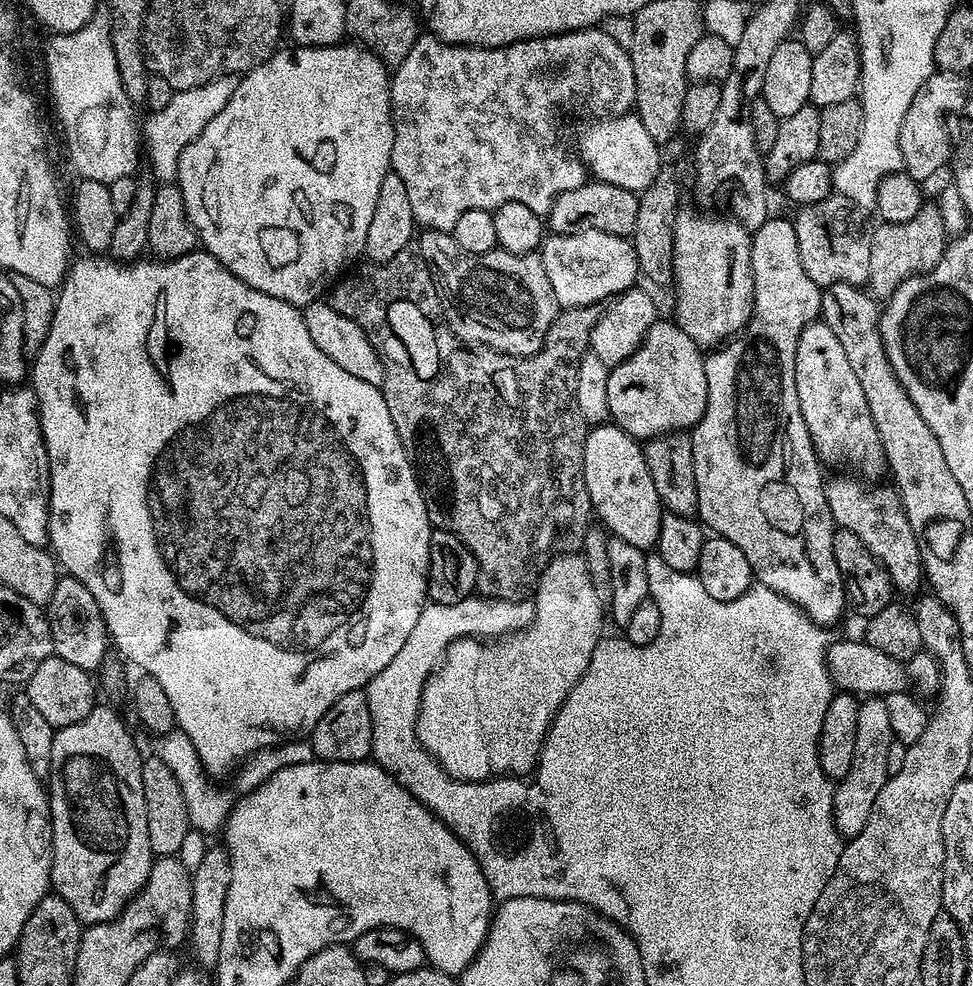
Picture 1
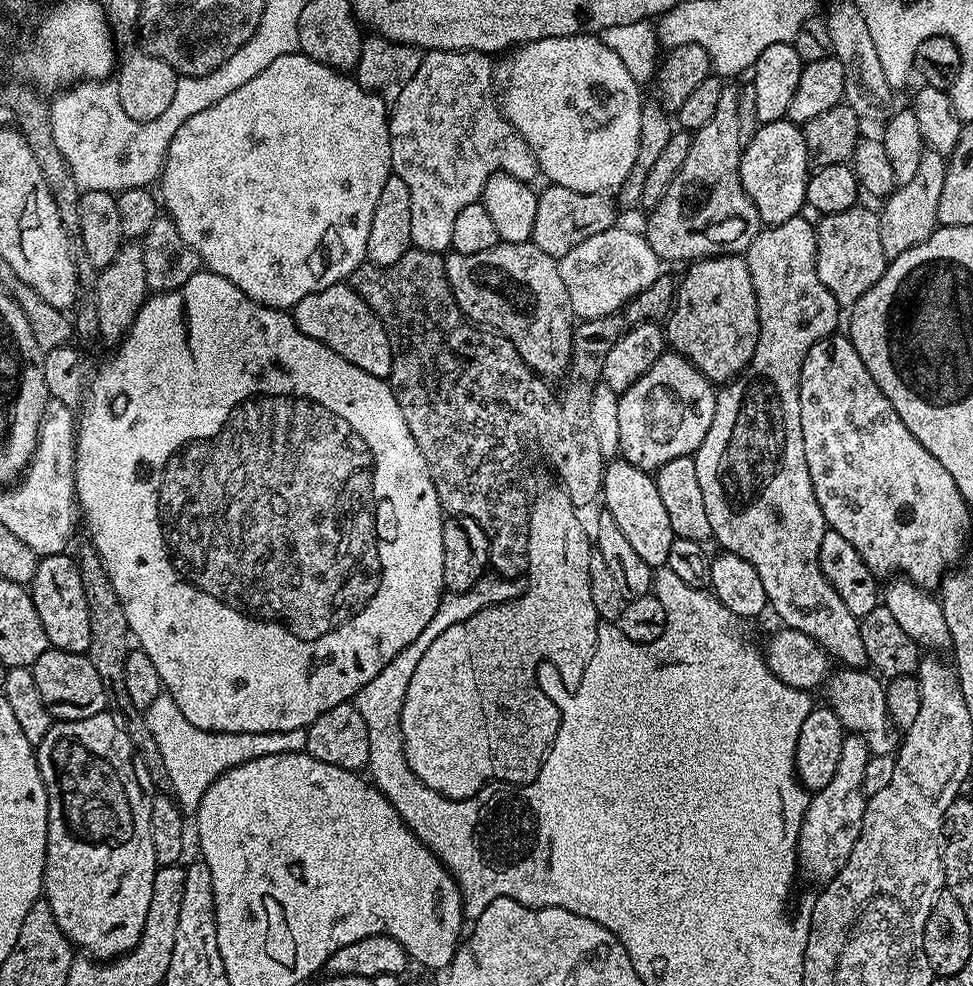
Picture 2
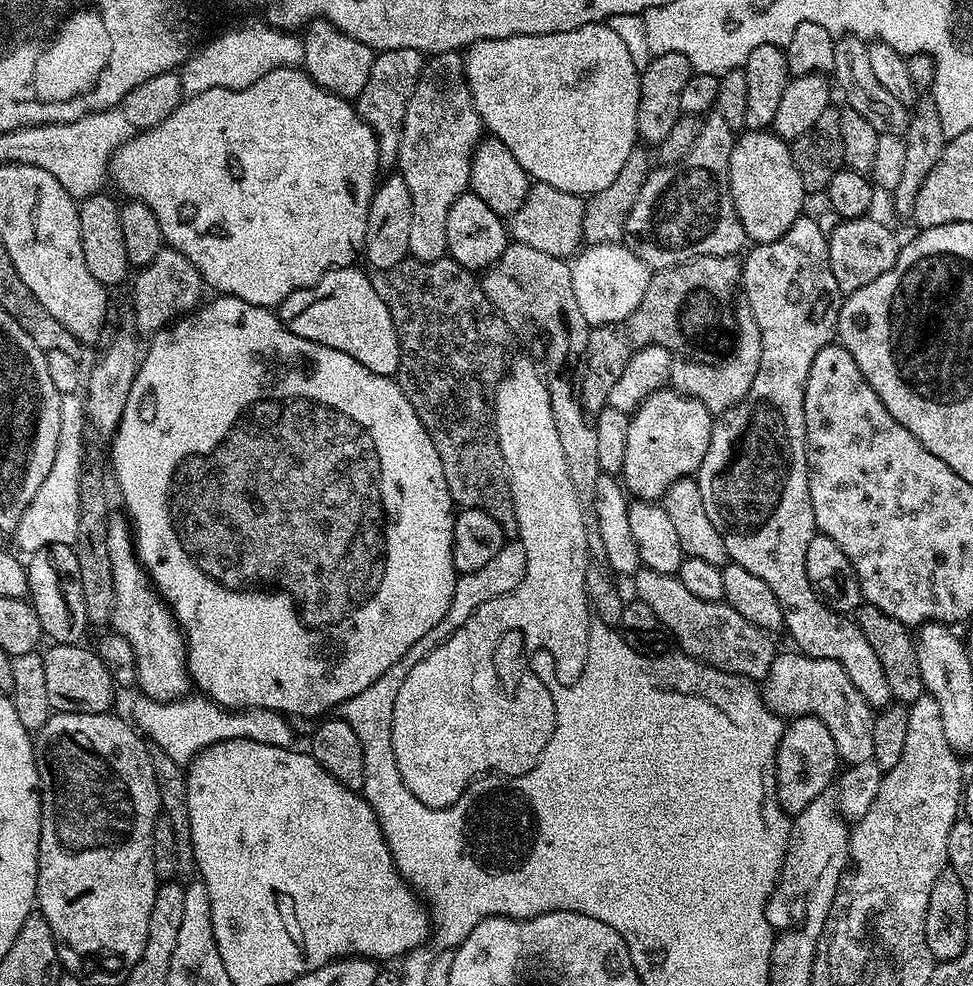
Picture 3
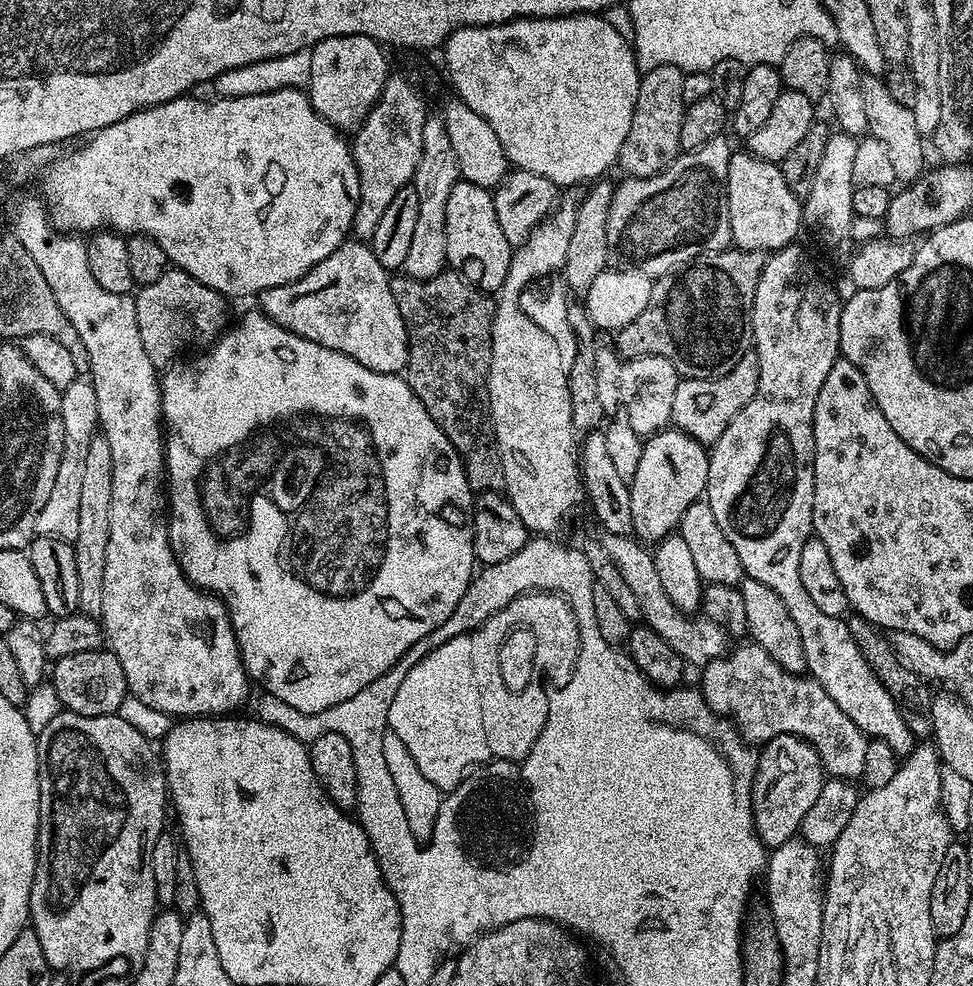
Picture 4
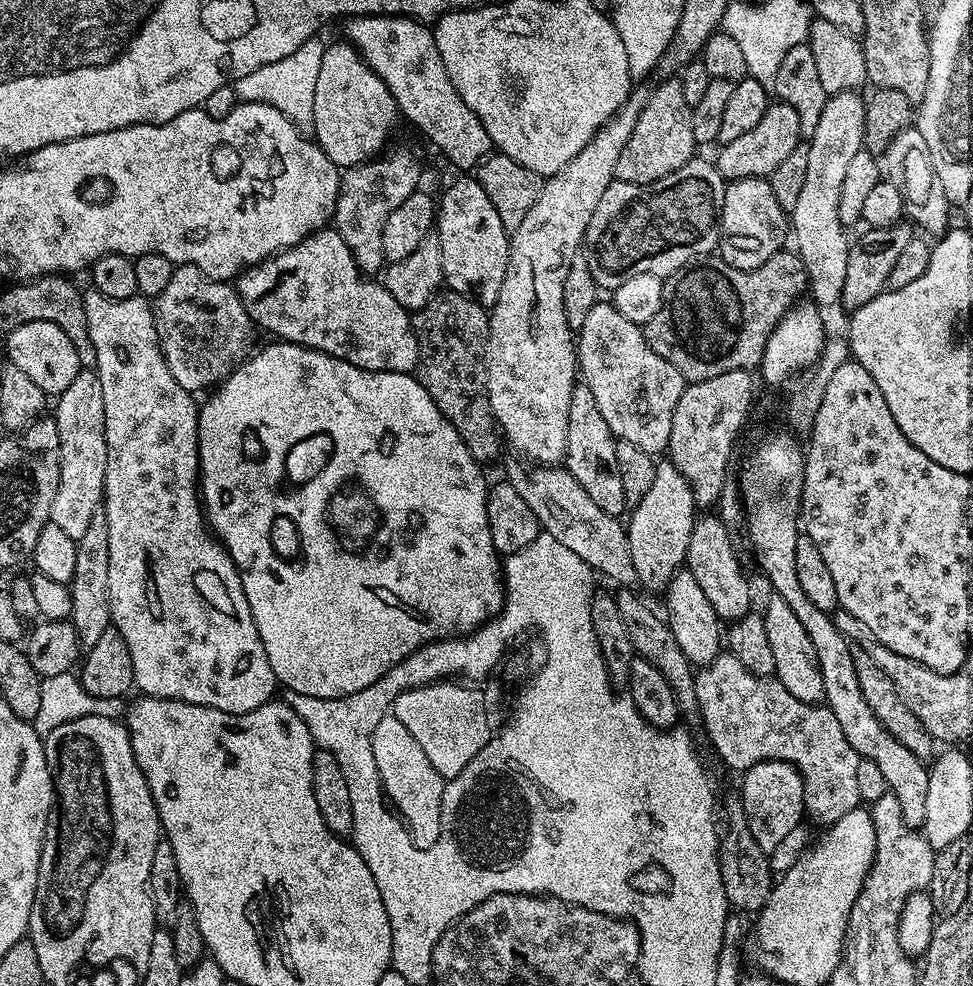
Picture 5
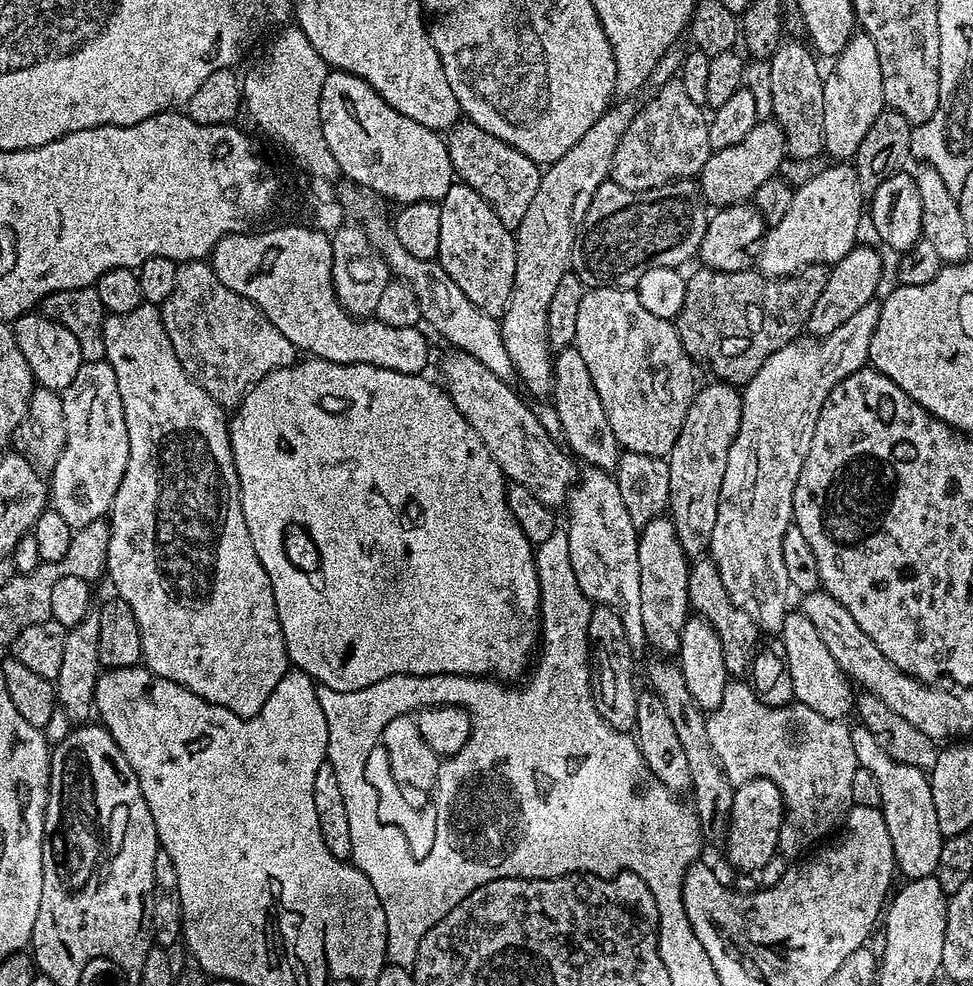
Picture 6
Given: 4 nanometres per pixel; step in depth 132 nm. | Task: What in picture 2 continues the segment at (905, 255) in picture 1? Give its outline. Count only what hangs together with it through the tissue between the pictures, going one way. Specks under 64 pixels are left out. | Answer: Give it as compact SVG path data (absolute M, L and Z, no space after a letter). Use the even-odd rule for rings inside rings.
M925 147L922 162L910 182L899 185L891 196L883 201L884 208L879 209L880 229L882 230L882 250L888 257L894 257L926 242L936 231L938 225L938 198L942 198L942 182L946 182L947 159Z

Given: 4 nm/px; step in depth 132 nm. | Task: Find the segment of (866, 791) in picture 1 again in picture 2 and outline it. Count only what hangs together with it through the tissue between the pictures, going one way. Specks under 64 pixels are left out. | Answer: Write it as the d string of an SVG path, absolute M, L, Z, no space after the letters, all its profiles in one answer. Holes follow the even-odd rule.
M845 735L842 758L838 758L838 770L834 770L834 778L830 778L830 783L822 786L822 790L809 799L796 843L796 855L802 876L813 880L817 886L827 884L840 873L850 858L850 850L854 850L854 842L858 842L860 837L862 818L868 805L864 795L864 779L869 755L870 746L861 736Z

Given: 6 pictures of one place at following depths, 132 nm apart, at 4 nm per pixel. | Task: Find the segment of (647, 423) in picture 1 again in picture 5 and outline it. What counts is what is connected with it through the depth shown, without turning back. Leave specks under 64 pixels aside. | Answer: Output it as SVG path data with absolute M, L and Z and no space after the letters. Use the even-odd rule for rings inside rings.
M664 458L664 461L661 459L657 463L650 490L646 490L642 502L635 504L631 512L626 520L626 531L630 558L636 571L636 584L645 593L663 593L674 574L685 567L686 550L690 550L690 534L698 519L698 509L694 494L690 490L690 482L682 478L680 471L672 465L671 459Z

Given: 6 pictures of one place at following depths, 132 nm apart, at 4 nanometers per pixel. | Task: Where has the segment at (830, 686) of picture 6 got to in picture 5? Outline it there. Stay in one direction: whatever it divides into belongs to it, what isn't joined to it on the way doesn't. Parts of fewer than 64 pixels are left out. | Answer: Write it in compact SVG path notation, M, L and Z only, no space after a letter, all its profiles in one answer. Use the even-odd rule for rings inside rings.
M772 594L769 597L768 605L762 608L762 615L766 622L766 635L770 638L770 651L774 654L774 678L782 682L798 702L823 705L826 682L822 682L814 642L810 642L810 634L806 634L806 626L802 626L794 610L786 606L780 596Z

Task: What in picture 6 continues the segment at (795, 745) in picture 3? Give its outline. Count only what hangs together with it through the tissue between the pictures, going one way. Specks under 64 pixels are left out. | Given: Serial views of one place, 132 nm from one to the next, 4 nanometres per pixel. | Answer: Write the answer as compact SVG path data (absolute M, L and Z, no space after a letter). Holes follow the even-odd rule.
M759 776L735 785L736 793L732 803L732 817L728 820L726 849L728 860L744 872L759 873L770 858L777 855L780 846L780 831L784 821L784 799L782 790L774 782Z

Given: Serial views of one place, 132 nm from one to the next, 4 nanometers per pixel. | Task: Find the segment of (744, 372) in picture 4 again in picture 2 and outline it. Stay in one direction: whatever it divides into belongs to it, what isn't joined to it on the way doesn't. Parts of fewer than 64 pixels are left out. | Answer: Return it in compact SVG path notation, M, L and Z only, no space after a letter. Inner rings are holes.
M743 255L710 256L685 268L666 317L666 340L671 351L685 356L713 385L723 386L748 367L758 346L760 319L748 261Z

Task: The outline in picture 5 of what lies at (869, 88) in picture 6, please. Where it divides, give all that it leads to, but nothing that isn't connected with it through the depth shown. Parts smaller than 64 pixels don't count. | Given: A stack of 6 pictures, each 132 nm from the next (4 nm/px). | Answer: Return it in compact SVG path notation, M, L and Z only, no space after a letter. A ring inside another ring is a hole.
M859 91L840 92L837 96L829 96L822 110L822 119L818 121L818 130L807 141L808 157L806 158L806 182L798 194L798 202L790 213L790 236L796 239L795 247L804 268L808 271L810 281L810 300L815 304L822 318L825 337L840 338L848 331L849 317L840 303L842 286L846 286L846 258L850 247L850 236L847 236L846 225L840 218L840 193L846 178L846 169L854 154L864 148L864 112L865 97Z

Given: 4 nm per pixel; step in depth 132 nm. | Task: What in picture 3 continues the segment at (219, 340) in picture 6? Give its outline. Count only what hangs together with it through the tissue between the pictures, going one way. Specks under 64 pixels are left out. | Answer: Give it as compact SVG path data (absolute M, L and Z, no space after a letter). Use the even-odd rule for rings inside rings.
M167 246L161 248L158 258L150 262L150 266L139 269L135 273L132 284L132 310L136 314L134 327L137 333L155 334L168 327L169 324L196 311L201 303L200 295L206 292L204 279L200 271L178 250Z

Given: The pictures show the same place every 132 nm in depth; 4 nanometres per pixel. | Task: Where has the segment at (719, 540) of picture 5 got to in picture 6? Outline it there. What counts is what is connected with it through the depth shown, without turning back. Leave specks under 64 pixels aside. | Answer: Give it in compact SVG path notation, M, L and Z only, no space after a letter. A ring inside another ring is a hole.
M696 558L688 565L688 607L695 615L704 616L710 626L714 626L714 634L718 634L718 642L722 642L722 659L726 662L729 677L743 677L740 675L743 672L745 675L752 667L754 649L762 633L746 610L740 610L734 606L734 602L730 602L730 594L726 594L726 586L722 586L718 566L710 558Z

